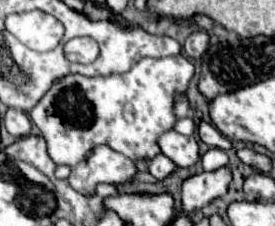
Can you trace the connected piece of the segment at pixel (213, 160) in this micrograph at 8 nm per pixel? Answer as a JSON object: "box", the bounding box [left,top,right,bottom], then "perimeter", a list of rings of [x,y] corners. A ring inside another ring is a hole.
{"box":[202,148,230,172],"perimeter":[[[210,148],[210,150],[202,156],[202,166],[204,166],[206,172],[214,172],[214,170],[224,168],[224,166],[228,166],[228,164],[230,164],[230,160],[228,160],[226,152],[220,150],[220,148]]]}

